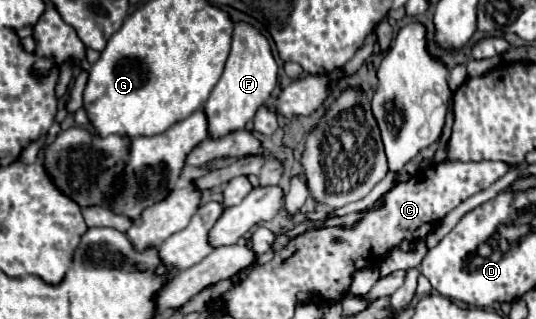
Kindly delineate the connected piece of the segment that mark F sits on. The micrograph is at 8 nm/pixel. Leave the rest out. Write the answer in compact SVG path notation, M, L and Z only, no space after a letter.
M238 21L234 27L232 49L230 49L230 57L226 61L224 73L204 105L204 113L208 115L210 135L222 137L230 131L244 129L246 123L258 111L258 107L268 101L276 85L278 85L278 65L274 61L268 39L250 23Z

